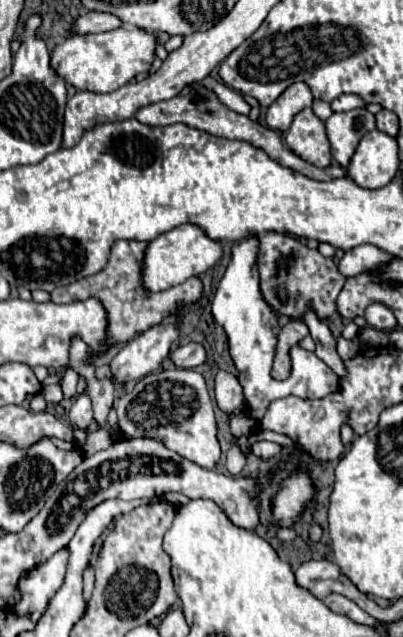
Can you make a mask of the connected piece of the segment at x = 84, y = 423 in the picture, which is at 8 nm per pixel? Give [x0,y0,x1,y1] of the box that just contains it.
[69,393,93,445]

